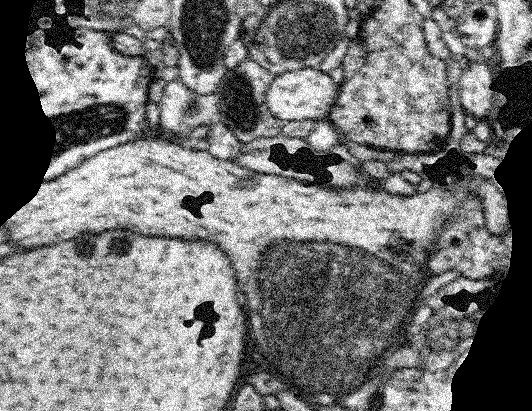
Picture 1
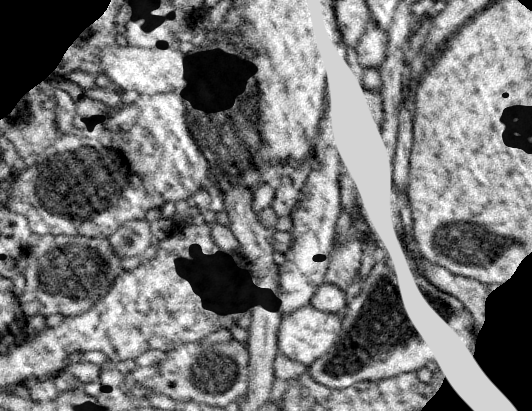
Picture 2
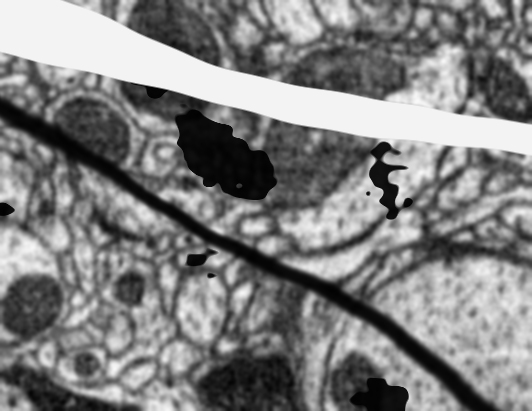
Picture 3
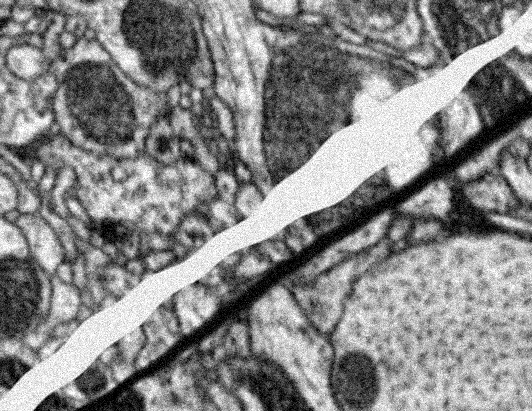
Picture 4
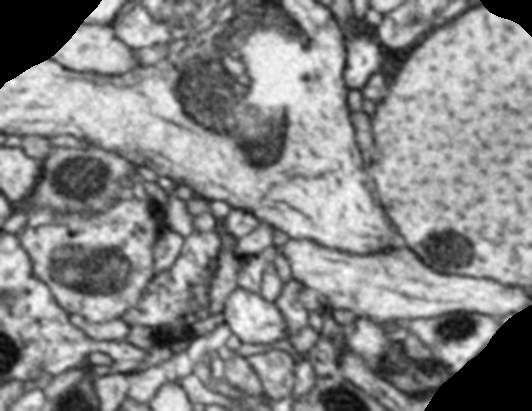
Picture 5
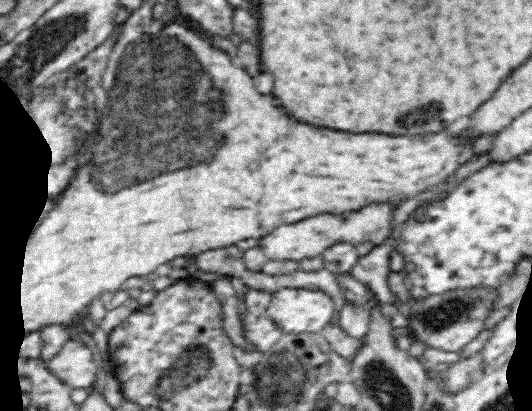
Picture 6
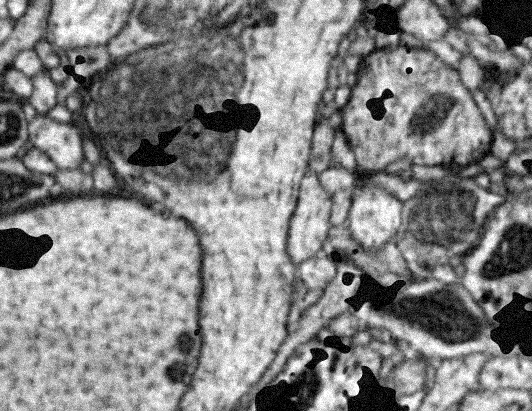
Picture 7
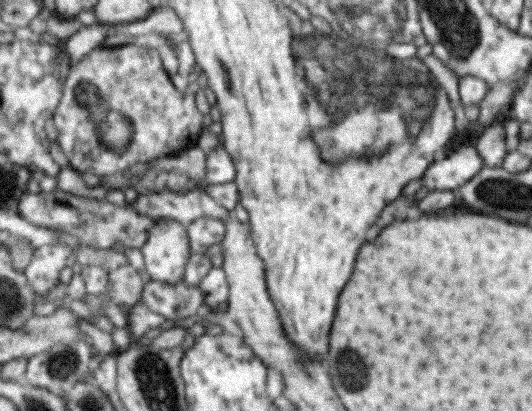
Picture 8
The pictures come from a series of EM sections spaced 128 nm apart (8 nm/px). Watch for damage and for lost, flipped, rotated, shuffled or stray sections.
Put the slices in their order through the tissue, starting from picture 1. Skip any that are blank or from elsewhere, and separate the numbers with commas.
1, 7, 6, 8, 5, 4, 3, 2

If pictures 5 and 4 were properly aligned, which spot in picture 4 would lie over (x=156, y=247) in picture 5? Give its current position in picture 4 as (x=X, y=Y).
(x=158, y=144)

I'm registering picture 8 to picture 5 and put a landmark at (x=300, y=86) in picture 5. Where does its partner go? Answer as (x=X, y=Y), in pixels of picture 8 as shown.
(x=379, y=154)

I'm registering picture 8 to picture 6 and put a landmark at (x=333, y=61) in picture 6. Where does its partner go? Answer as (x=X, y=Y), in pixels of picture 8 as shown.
(x=408, y=278)

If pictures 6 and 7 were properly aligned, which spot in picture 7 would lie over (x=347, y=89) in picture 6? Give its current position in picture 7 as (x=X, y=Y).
(x=152, y=291)

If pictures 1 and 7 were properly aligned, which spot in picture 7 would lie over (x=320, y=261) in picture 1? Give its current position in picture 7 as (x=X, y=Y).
(x=225, y=139)

